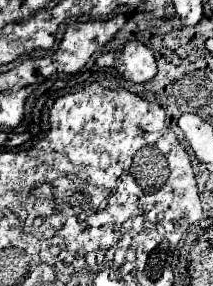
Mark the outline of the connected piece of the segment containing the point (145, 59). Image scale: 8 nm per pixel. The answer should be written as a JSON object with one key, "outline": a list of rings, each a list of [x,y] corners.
{"outline":[[[128,40],[120,52],[116,52],[114,68],[130,82],[148,82],[156,74],[156,60],[152,50],[148,50],[138,40]]]}

